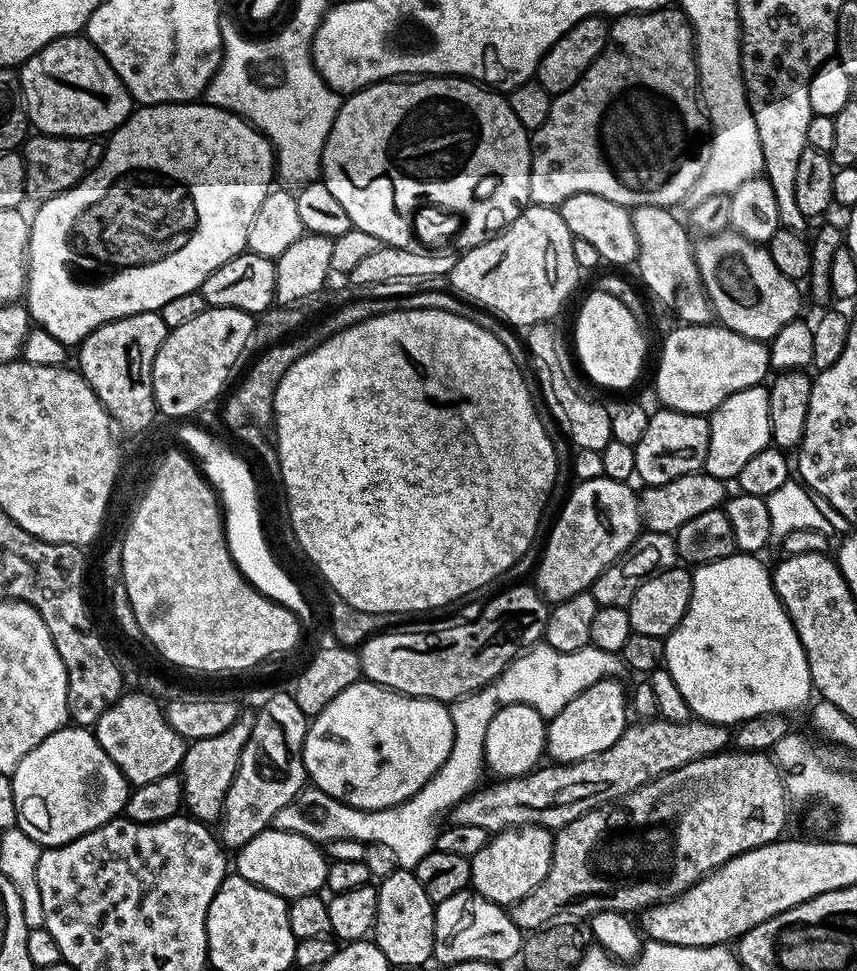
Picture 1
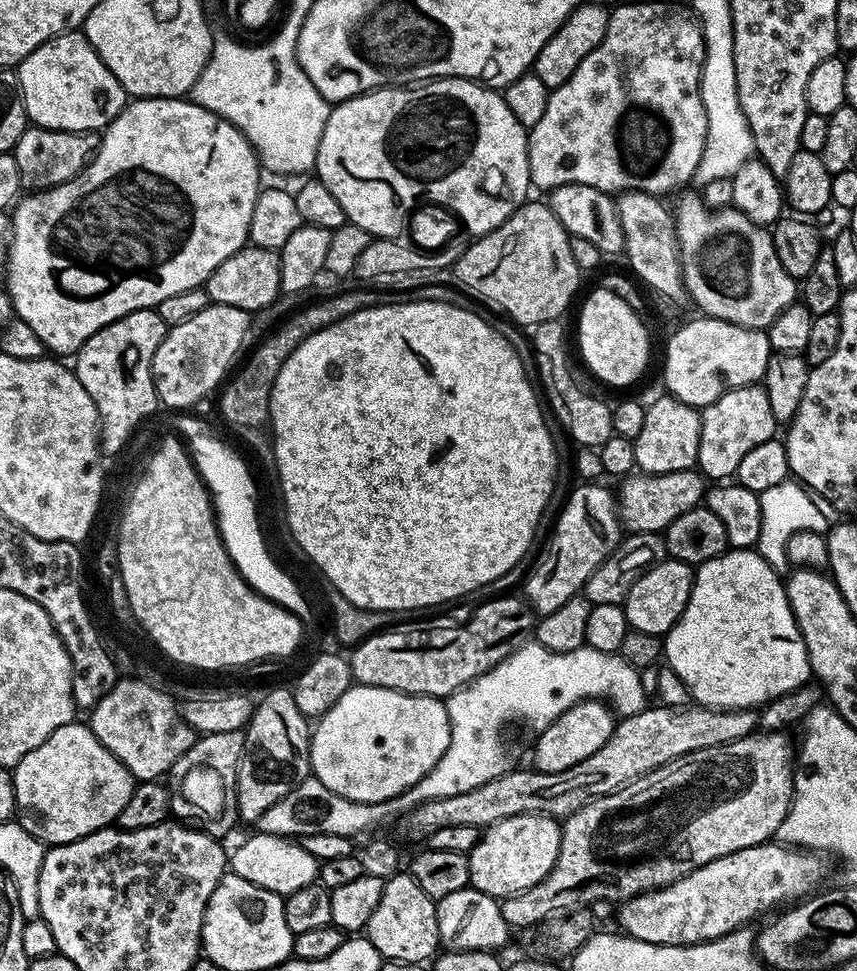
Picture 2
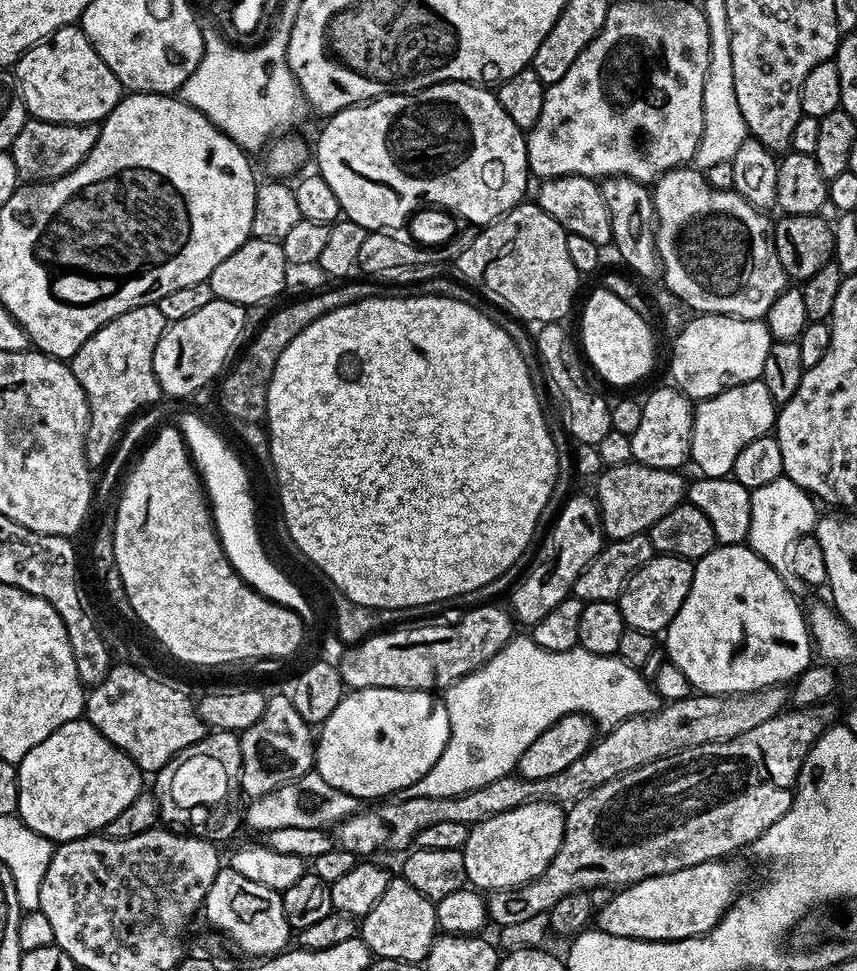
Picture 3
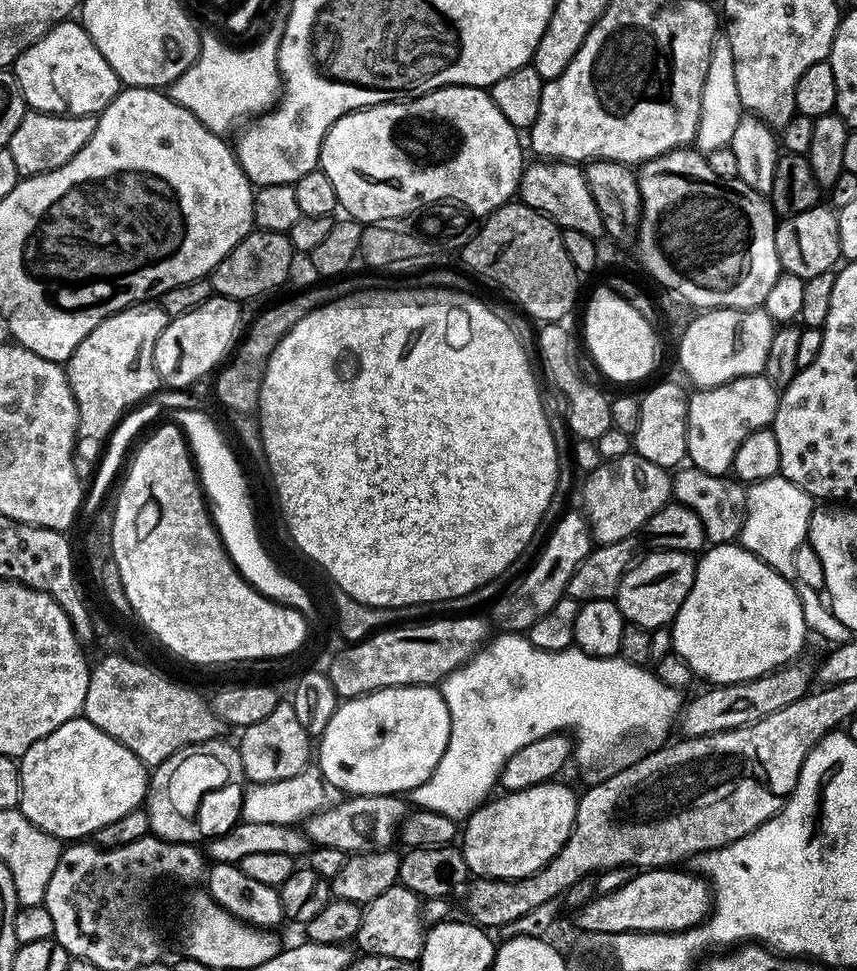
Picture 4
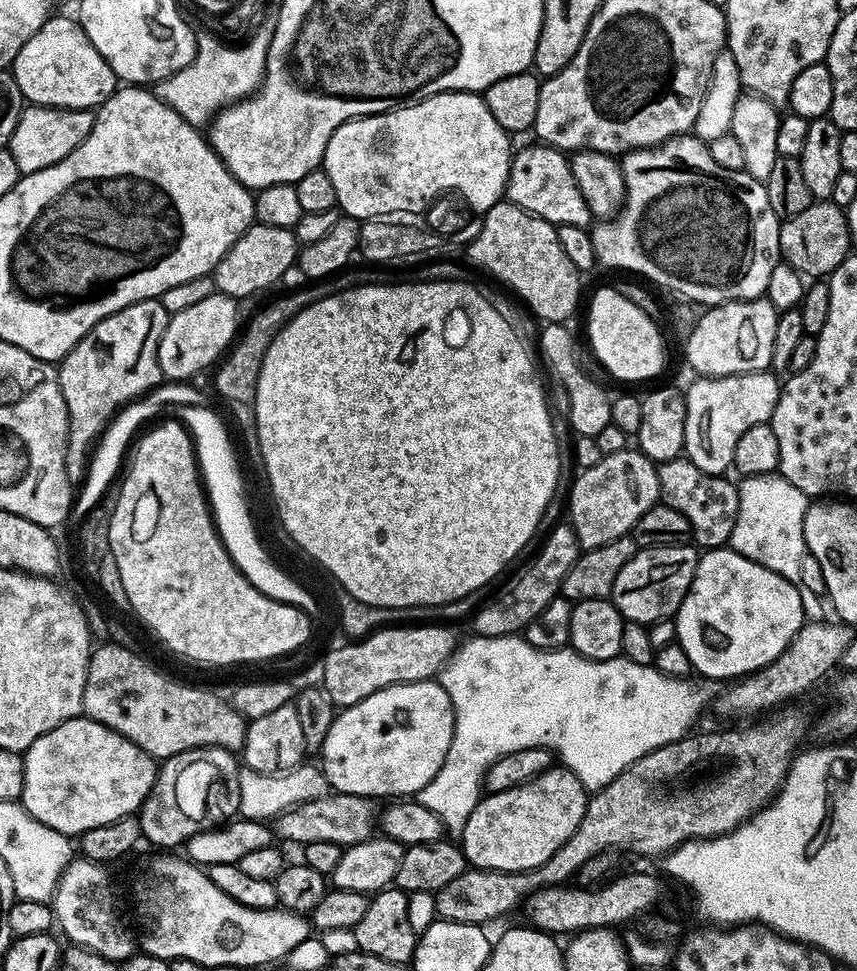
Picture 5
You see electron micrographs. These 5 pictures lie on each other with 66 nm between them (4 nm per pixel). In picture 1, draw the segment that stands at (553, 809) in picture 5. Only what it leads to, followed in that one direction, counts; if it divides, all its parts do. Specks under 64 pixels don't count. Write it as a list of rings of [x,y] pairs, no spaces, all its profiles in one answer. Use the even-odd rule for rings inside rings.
[[[523,824],[495,833],[488,844],[470,858],[471,887],[495,904],[511,906],[518,903],[539,886],[542,878],[546,878],[552,861],[553,839],[553,833],[549,829],[537,824]]]

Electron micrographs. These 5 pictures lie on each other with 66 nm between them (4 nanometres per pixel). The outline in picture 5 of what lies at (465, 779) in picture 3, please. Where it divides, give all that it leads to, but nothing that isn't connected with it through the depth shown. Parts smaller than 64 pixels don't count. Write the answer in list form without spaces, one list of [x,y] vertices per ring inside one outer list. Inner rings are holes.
[[[475,634],[469,636],[469,640],[465,644],[463,641],[457,647],[456,651],[453,652],[450,659],[445,662],[443,668],[438,673],[438,682],[444,687],[446,694],[450,694],[450,702],[456,715],[454,718],[454,734],[450,742],[450,750],[446,750],[446,758],[442,762],[438,774],[434,774],[432,781],[418,794],[420,804],[426,806],[426,810],[434,810],[434,814],[438,814],[438,818],[444,824],[445,829],[449,833],[453,832],[453,834],[463,832],[466,826],[466,818],[470,818],[474,806],[482,799],[484,775],[490,770],[490,766],[494,762],[498,762],[500,756],[510,754],[514,750],[526,750],[527,748],[549,749],[555,753],[559,763],[563,767],[570,769],[575,774],[575,777],[582,782],[584,788],[589,793],[599,792],[606,785],[609,785],[618,774],[625,772],[638,758],[642,758],[646,754],[660,749],[672,741],[678,741],[681,737],[687,735],[691,731],[690,726],[703,714],[704,707],[707,704],[709,707],[722,690],[722,684],[719,680],[667,676],[658,671],[652,664],[639,664],[638,662],[630,662],[623,658],[617,658],[615,660],[587,660],[585,656],[580,656],[577,652],[571,650],[547,652],[541,648],[530,646],[530,642],[526,642],[523,635],[520,634],[515,636],[499,636],[498,638],[477,636]]]

